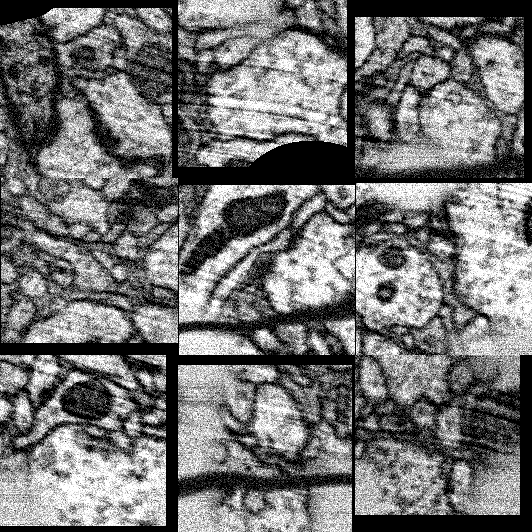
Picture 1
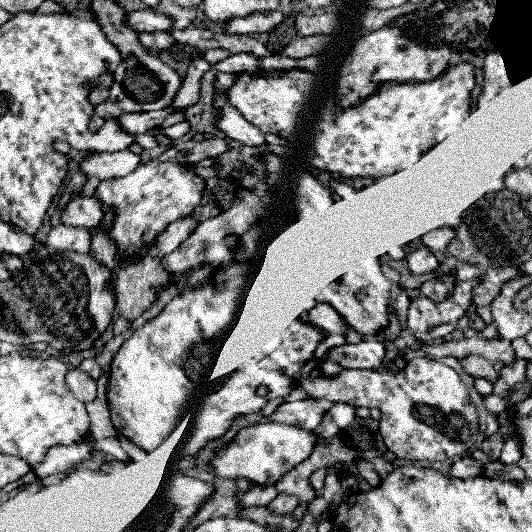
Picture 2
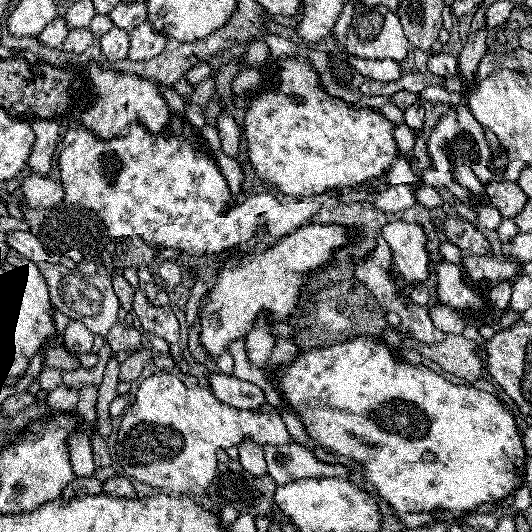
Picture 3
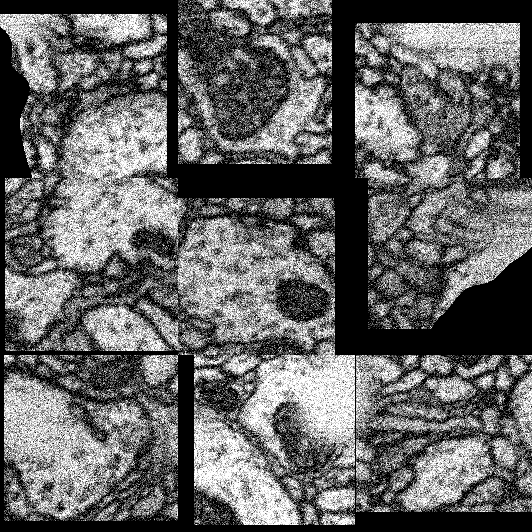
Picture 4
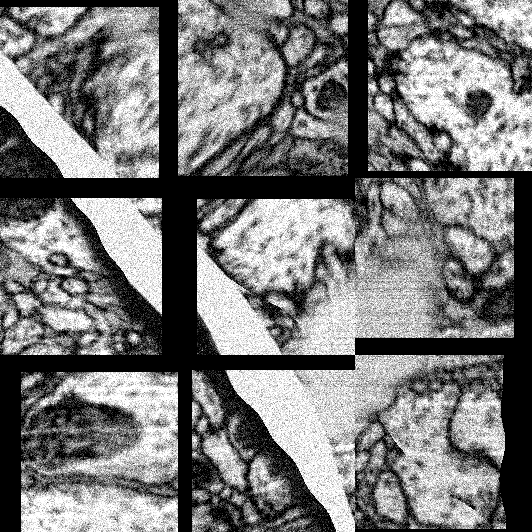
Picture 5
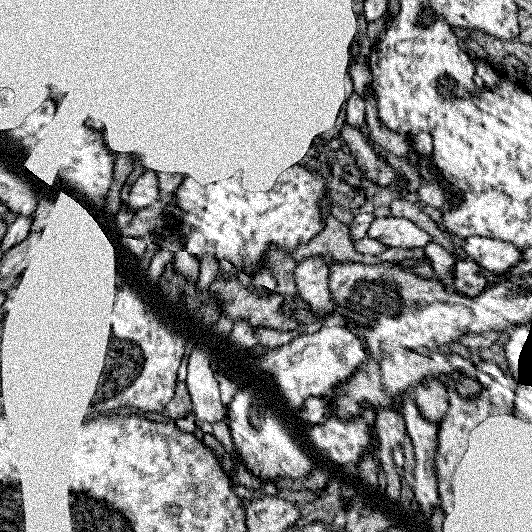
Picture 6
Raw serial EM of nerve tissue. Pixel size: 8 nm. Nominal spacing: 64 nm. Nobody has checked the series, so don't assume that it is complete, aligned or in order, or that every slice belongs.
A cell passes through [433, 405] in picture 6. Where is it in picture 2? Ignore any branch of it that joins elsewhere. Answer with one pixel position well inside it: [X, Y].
[81, 385]

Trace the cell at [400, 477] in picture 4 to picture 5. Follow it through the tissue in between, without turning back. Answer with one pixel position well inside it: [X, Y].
[337, 277]

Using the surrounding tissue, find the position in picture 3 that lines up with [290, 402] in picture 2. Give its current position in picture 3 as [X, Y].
[295, 453]

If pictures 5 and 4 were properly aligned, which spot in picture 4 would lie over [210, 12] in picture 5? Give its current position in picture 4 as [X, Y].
[111, 402]

